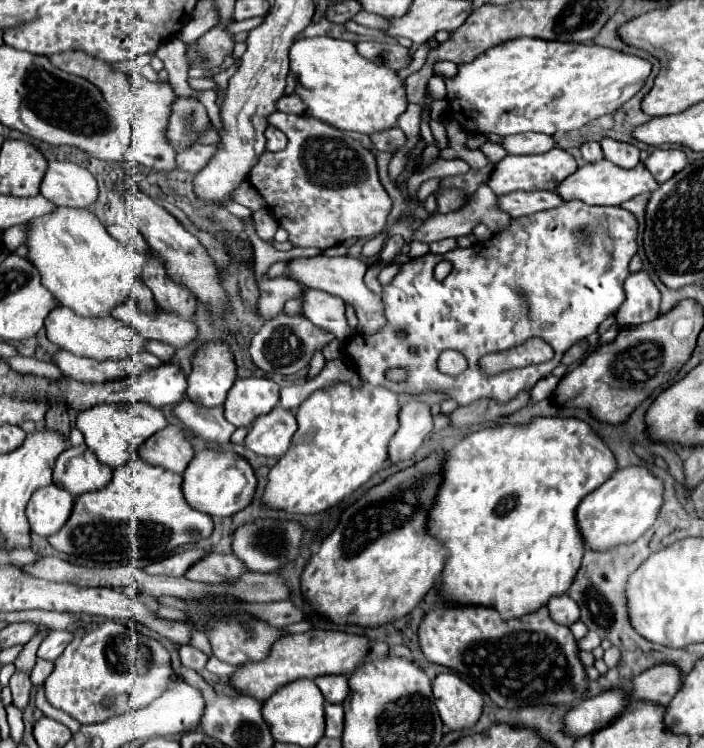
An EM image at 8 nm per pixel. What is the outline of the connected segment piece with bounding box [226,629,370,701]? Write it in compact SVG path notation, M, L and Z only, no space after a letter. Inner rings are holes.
M306 631L298 635L288 635L278 639L268 653L268 659L248 661L240 665L230 677L228 685L232 685L238 693L256 697L266 701L278 687L296 681L296 679L316 679L320 675L350 675L368 655L370 641L366 637L344 633L344 631Z

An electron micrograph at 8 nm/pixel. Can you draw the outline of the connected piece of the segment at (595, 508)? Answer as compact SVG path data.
M626 467L612 473L612 477L588 493L576 509L578 531L592 551L606 551L622 543L634 543L656 521L662 505L662 481L646 467Z

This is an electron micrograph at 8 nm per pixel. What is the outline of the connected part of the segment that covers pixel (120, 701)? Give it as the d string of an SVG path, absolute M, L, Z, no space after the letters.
M102 621L102 623L92 623L88 627L76 627L72 629L72 635L74 635L72 643L54 661L54 671L44 683L44 693L50 705L66 711L82 725L106 721L110 717L142 709L168 689L172 667L170 667L170 655L160 641L142 635L140 631L116 621Z

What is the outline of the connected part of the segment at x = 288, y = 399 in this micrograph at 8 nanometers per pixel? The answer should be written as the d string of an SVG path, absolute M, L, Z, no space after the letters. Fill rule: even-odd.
M306 381L304 385L290 385L290 387L284 387L280 391L280 405L284 409L292 409L296 411L300 407L300 403L304 399L310 397L310 393L316 389L316 385L312 385L310 381Z

